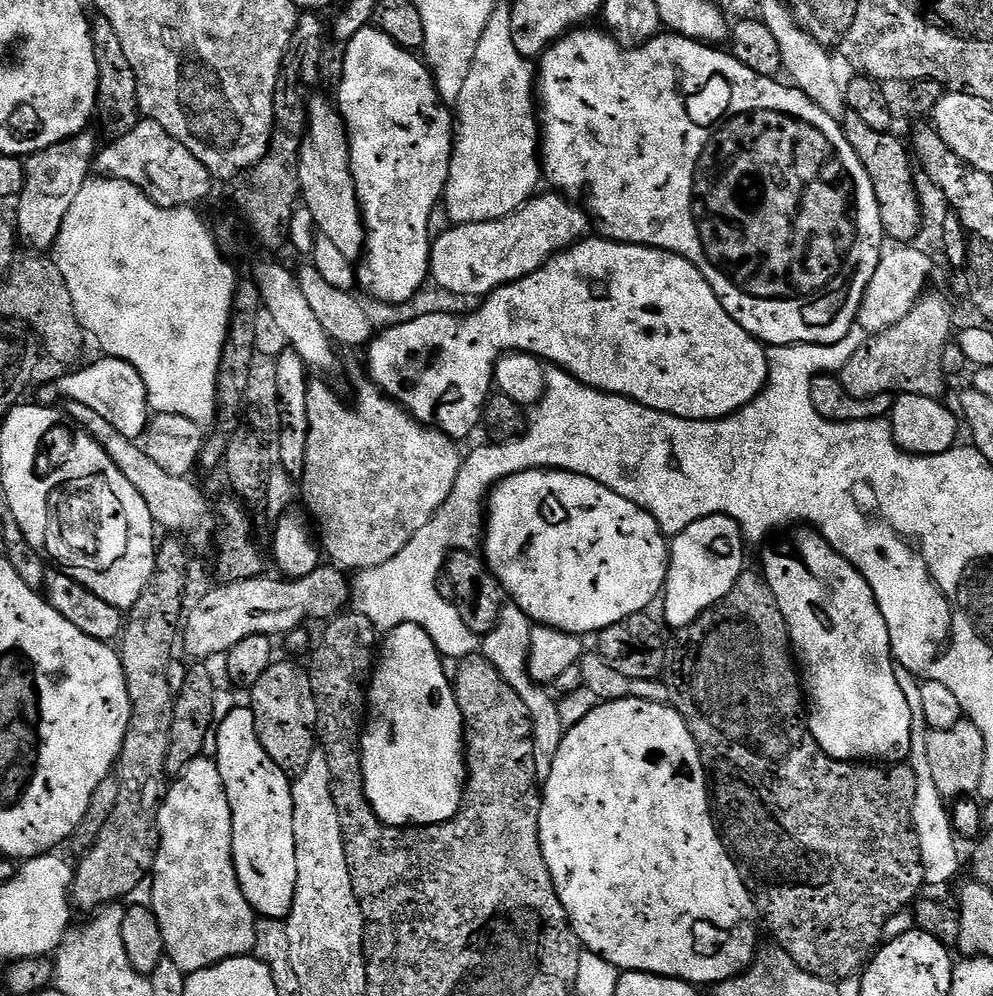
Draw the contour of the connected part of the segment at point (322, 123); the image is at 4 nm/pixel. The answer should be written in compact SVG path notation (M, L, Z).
M319 94L308 101L308 129L304 132L300 151L298 178L303 207L310 210L319 235L330 238L330 242L347 260L359 261L366 251L368 232L364 229L364 216L360 213L352 177L348 127L340 116L339 107Z

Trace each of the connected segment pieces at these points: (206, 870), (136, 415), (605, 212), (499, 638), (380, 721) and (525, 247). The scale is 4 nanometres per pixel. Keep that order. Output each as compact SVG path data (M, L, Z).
M197 758L192 760L184 769L171 781L170 787L164 793L164 799L160 805L158 813L158 823L160 826L160 848L156 851L156 861L152 867L150 877L153 880L153 900L151 904L152 913L158 918L158 926L162 930L164 939L164 950L167 959L178 965L178 970L185 974L191 974L214 966L223 960L238 958L255 953L256 950L256 922L258 913L252 909L250 902L246 902L246 894L242 894L240 883L236 877L236 867L232 861L232 815L230 814L230 802L226 798L226 790L222 782L222 774L218 774L218 766L215 759Z
M102 357L96 362L87 363L83 365L84 368L78 372L67 372L61 378L56 379L54 382L44 385L42 388L37 389L37 400L41 405L54 406L60 401L60 398L64 397L65 400L71 403L89 406L90 410L94 413L101 415L113 426L120 434L137 441L141 434L145 432L150 419L150 409L148 407L148 391L145 388L145 382L142 380L142 376L138 374L138 370L131 366L128 362L123 362L122 359L114 359L112 357Z
M580 26L567 32L562 39L551 44L538 60L538 100L542 105L542 172L547 183L549 180L556 187L553 189L564 194L573 194L572 192L578 191L579 188L584 188L585 194L588 195L587 211L590 213L595 227L596 224L600 227L599 235L601 237L617 240L620 244L641 244L647 248L657 248L663 252L672 252L676 256L686 258L686 262L694 265L706 278L706 282L710 282L710 286L714 290L714 294L718 294L718 302L722 302L726 314L730 314L730 318L734 318L734 322L738 322L738 326L742 326L742 330L755 336L761 344L775 346L777 344L837 344L842 342L842 338L846 338L846 334L850 334L850 330L857 323L860 315L860 303L866 294L866 286L870 286L870 278L874 278L874 270L878 270L878 262L886 244L886 237L882 218L878 214L878 198L874 198L874 186L870 182L870 174L866 174L862 162L858 162L858 154L854 154L854 146L850 146L850 142L846 142L846 134L841 121L837 117L826 114L826 110L822 110L799 88L789 86L787 83L785 83L786 85L779 84L781 82L779 79L754 74L754 70L746 70L746 66L742 66L742 62L733 58L731 51L721 50L711 44L701 44L698 40L691 40L675 34L661 34L644 44L625 46L619 44L607 31L601 30L599 27L597 27L598 29L592 27Z
M511 602L505 603L500 609L498 622L489 632L483 633L479 651L502 674L504 681L512 687L514 694L518 694L526 702L526 710L530 710L532 719L532 741L534 742L534 766L536 767L537 781L550 778L550 770L554 766L554 758L558 758L558 746L562 746L562 738L566 731L564 716L556 705L556 700L551 696L545 685L537 684L528 669L530 658L530 634L533 623L520 607Z
M403 624L383 637L366 688L366 723L358 745L364 793L380 821L395 828L441 824L454 818L464 801L464 719L443 663L422 626Z
M537 194L519 208L517 212L511 212L509 216L503 216L497 220L483 220L473 224L452 224L448 226L441 236L437 235L432 242L432 253L430 254L431 283L437 284L444 292L452 296L477 296L483 298L494 290L506 286L515 280L526 278L526 274L534 274L544 265L551 256L556 256L579 244L581 240L589 235L590 216L583 207L571 204L569 197L564 194L552 194L556 196L543 196Z

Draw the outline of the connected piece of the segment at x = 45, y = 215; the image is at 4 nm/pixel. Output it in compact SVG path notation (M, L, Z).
M85 130L54 146L46 146L46 150L38 150L24 160L24 185L15 201L14 223L19 239L23 243L25 240L33 253L44 254L55 249L62 222L66 214L70 214L78 190L82 190L90 178L97 151L95 134L92 130Z

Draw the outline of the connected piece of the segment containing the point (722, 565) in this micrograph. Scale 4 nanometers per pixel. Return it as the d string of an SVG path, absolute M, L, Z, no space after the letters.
M707 516L671 537L668 582L662 593L663 623L675 630L683 630L719 600L726 598L741 572L745 571L744 548L744 532L729 516Z

